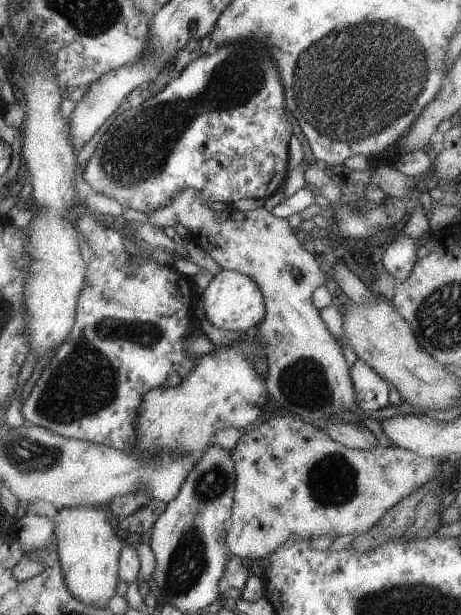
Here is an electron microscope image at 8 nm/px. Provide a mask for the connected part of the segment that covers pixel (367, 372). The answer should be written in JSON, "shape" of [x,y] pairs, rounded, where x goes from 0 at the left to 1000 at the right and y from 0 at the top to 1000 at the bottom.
{"shape":[[[774,584],[757,607],[781,668],[796,675],[844,659],[844,624],[818,610],[803,593],[794,593],[785,584]]]}

